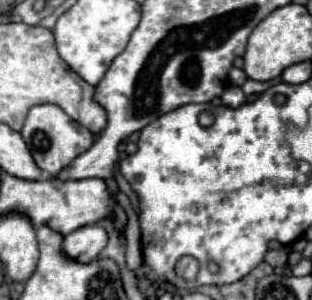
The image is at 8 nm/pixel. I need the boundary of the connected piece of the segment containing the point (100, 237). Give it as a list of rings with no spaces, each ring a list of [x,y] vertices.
[[[85,225],[65,237],[63,251],[81,263],[89,263],[97,259],[107,241],[109,235],[101,225]]]

